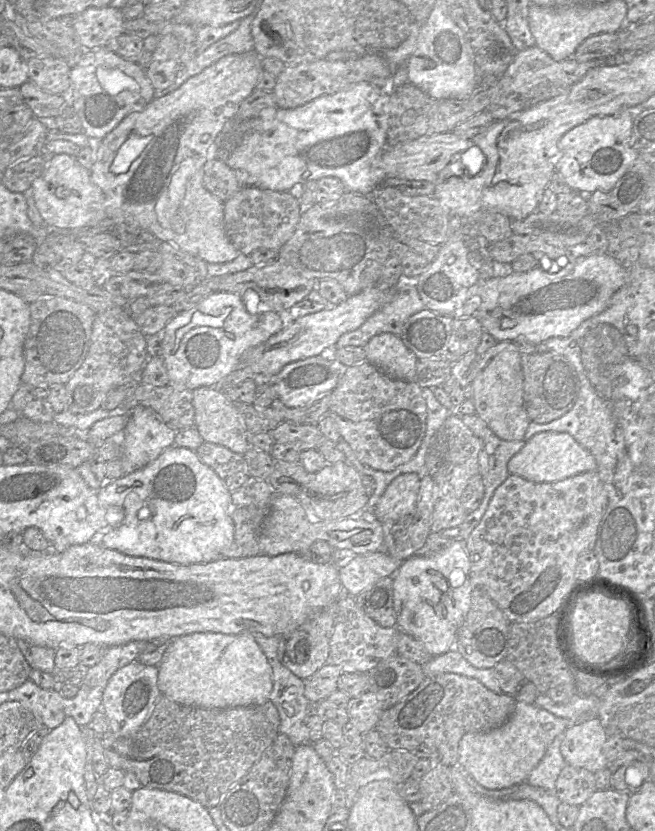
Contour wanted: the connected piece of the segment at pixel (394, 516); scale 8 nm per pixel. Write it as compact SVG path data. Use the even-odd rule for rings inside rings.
M406 473L395 478L385 489L372 515L385 525L393 525L413 513L420 488L417 473Z

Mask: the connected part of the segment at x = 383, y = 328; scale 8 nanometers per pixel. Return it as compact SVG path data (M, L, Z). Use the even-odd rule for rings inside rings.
M402 273L394 299L373 313L358 329L344 333L336 347L364 347L373 336L385 332L400 337L406 321L424 308L417 290L417 278L408 278Z

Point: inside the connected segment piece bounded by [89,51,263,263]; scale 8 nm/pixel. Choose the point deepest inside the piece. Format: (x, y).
(154, 180)

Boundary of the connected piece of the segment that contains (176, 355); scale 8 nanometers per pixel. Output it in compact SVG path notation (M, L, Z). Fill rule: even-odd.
M215 291L193 308L179 312L163 329L163 360L166 365L169 384L195 390L199 387L213 387L222 378L233 372L242 362L243 355L253 347L266 342L280 332L284 326L280 314L262 303L257 305L256 315L247 312L243 297L234 292Z

